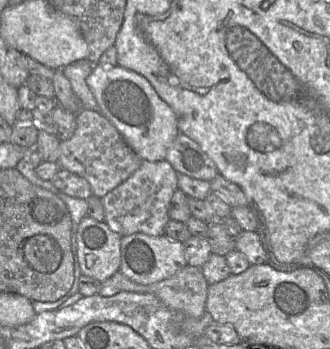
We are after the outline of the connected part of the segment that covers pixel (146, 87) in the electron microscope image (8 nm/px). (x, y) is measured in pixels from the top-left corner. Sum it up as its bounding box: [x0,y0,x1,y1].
[87,63,180,160]

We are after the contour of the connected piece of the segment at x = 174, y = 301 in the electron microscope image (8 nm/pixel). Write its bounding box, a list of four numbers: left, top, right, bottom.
[110,265,209,318]

